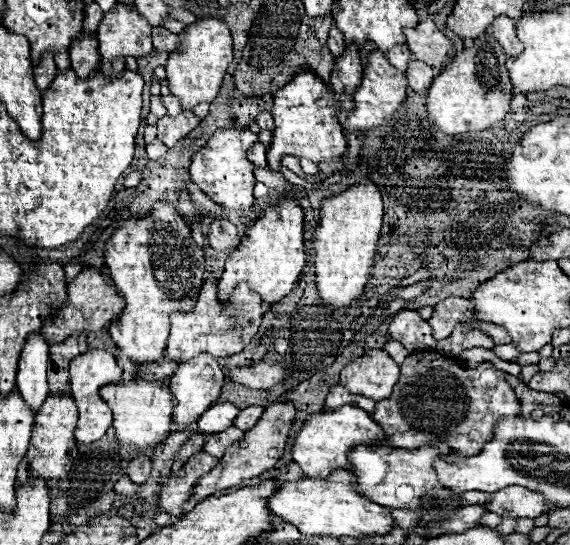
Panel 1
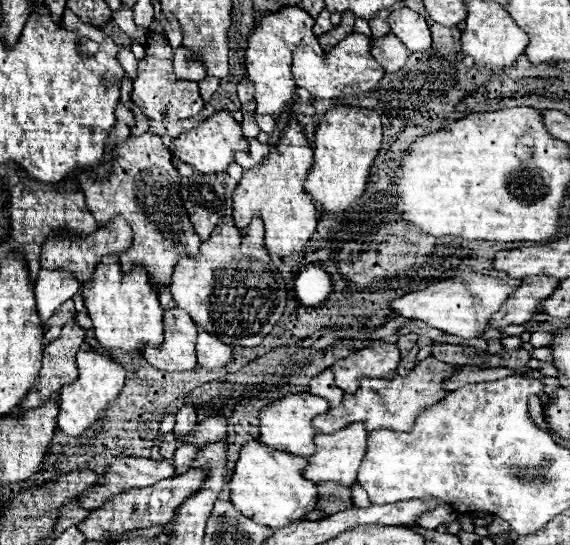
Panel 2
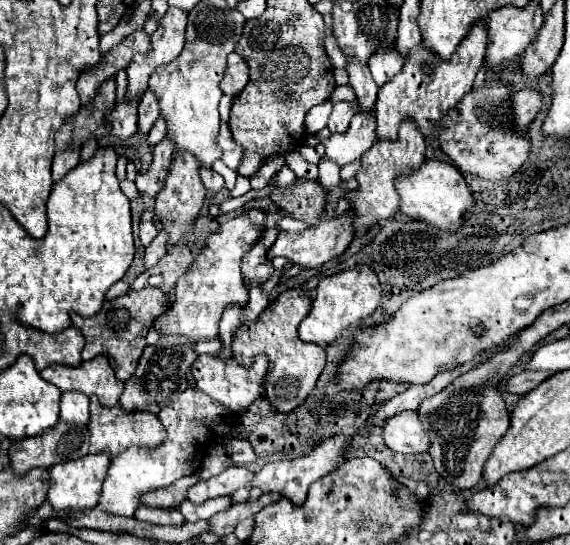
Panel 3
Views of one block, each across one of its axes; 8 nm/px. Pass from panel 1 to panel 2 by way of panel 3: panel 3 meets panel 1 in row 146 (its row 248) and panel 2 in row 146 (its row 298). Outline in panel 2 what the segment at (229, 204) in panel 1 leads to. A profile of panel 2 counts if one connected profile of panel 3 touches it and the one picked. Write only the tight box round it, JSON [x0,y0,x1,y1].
[172,110,248,174]

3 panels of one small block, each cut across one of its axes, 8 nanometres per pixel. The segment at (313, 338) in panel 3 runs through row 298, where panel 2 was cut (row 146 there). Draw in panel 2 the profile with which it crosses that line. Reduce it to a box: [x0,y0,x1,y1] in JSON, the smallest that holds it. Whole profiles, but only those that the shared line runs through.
[304,102,382,214]

